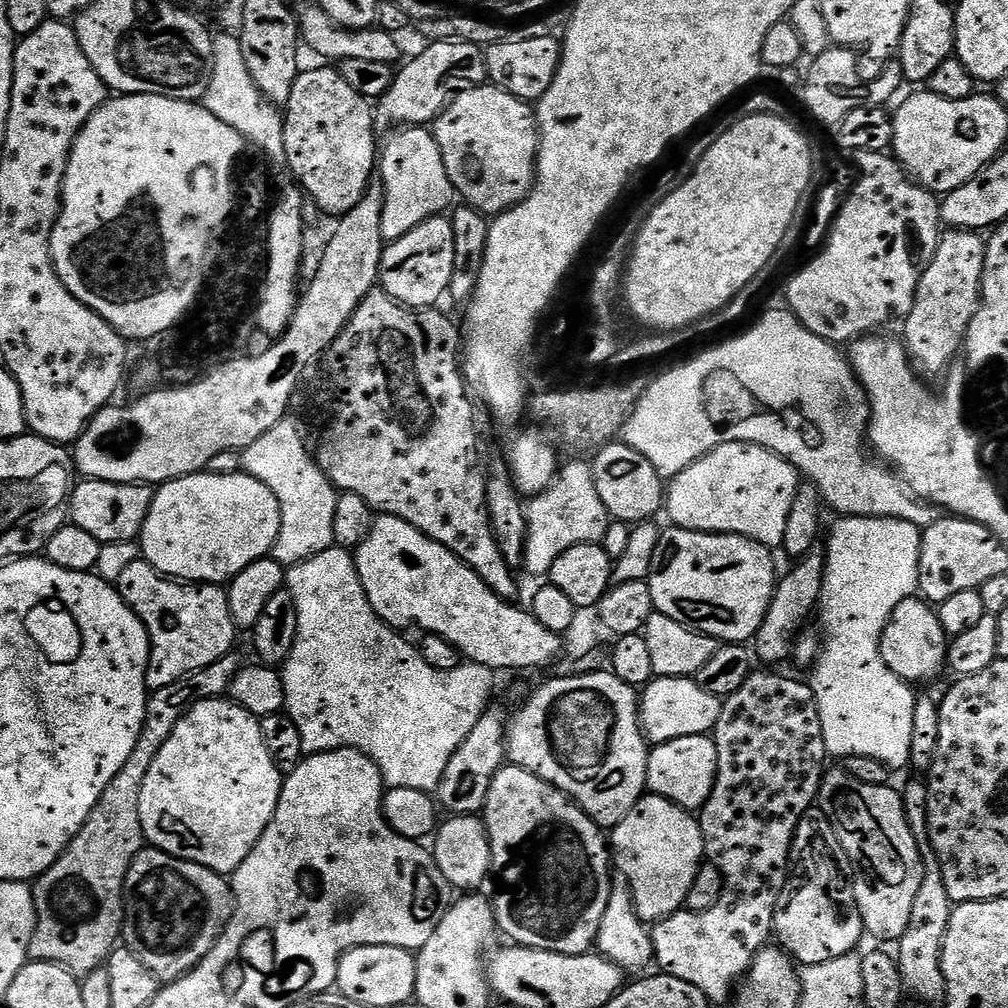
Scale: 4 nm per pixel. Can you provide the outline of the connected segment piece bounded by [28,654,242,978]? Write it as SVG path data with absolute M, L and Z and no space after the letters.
M229 654L218 658L218 662L210 662L202 670L184 676L170 686L155 689L149 695L146 706L146 718L142 726L142 734L138 738L138 746L134 746L134 754L126 758L126 766L114 774L114 782L106 786L102 798L94 806L90 818L82 826L70 843L68 849L49 866L46 871L35 881L32 893L36 907L36 925L34 934L30 938L28 947L29 957L33 961L48 960L52 964L61 964L69 972L83 978L95 968L105 967L106 961L112 955L113 948L117 947L124 927L124 879L128 876L134 858L145 847L142 818L138 814L138 798L142 798L142 782L150 770L150 762L158 758L158 750L166 746L166 738L174 734L174 726L187 714L195 704L204 700L214 700L223 697L231 689L234 678L239 674L242 661L236 654Z

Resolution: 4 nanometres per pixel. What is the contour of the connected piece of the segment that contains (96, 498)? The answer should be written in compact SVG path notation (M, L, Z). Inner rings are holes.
M84 478L70 493L70 520L82 530L87 530L93 538L98 538L100 545L136 540L146 522L153 495L153 489L147 484L119 484Z

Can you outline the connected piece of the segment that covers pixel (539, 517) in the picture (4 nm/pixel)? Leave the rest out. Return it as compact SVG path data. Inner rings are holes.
M572 460L565 468L563 465L552 479L551 486L527 501L528 533L522 568L532 576L547 577L550 566L554 566L554 558L566 554L570 546L603 541L610 517L606 506L602 506L602 498L598 498L591 463L584 460Z

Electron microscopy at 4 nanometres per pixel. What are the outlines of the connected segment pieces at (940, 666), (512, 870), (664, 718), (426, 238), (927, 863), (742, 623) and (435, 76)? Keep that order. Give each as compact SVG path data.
M916 596L898 604L880 639L880 653L886 666L911 684L928 682L945 669L948 646L939 615L927 601Z
M514 763L498 770L490 782L482 819L492 847L491 875L500 889L490 903L496 914L496 927L509 936L513 945L537 948L567 956L583 956L593 951L596 935L602 926L602 914L612 893L610 844L600 825L550 782L530 774Z
M658 676L646 685L640 701L640 727L649 745L665 744L674 738L706 736L715 729L720 713L721 697L698 686L686 676Z
M441 214L422 222L410 234L391 241L380 259L379 287L405 308L430 308L446 296L454 274L454 230L451 219Z
M912 782L902 792L904 813L907 816L911 834L918 846L918 854L922 858L924 877L922 886L918 886L918 895L914 898L914 907L910 910L910 922L906 925L906 934L898 941L895 949L896 965L900 968L905 993L917 996L928 1004L936 1004L945 999L948 983L942 974L942 950L946 930L950 926L954 907L950 894L946 894L946 882L942 878L942 866L938 862L938 854L934 850L934 842L930 842L928 826L928 788L923 782Z
M675 526L665 527L658 538L658 550L654 550L654 562L647 578L653 609L666 614L666 618L674 618L674 622L682 622L682 626L713 636L717 642L743 645L751 641L762 626L772 596L776 593L778 571L772 556L773 549L738 534L691 532Z
M437 40L424 47L428 48L422 49L401 72L399 69L393 75L390 90L386 90L386 94L375 101L374 123L377 133L387 133L397 126L431 125L459 92L479 88L488 80L486 58L481 45Z

